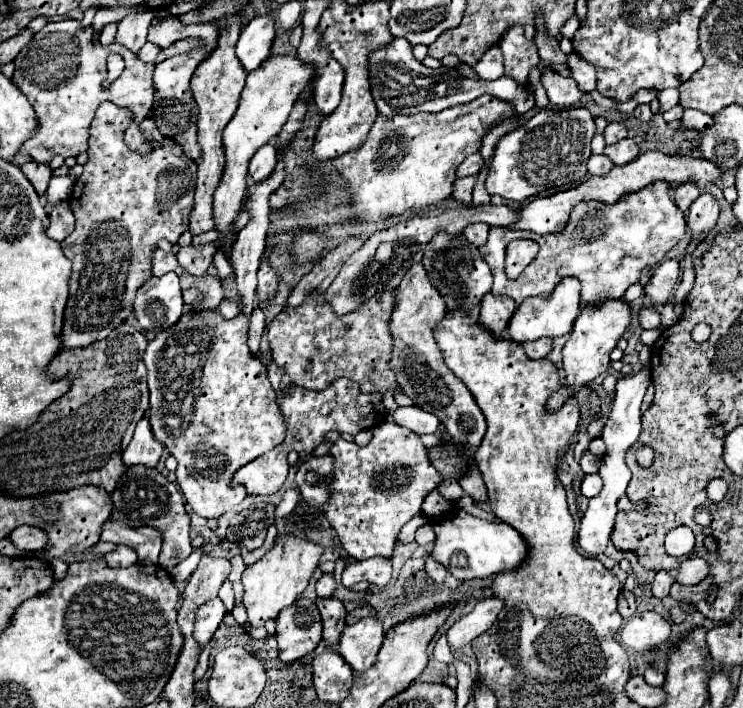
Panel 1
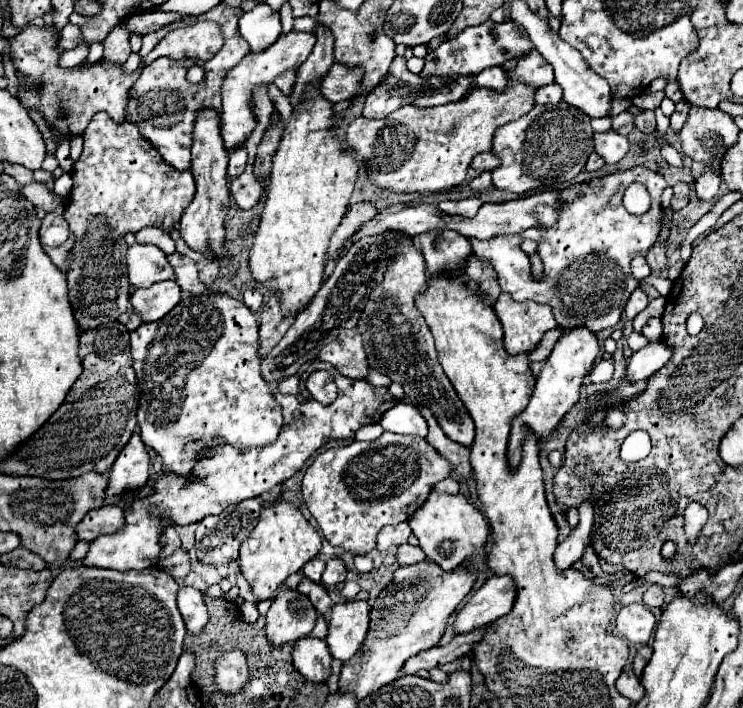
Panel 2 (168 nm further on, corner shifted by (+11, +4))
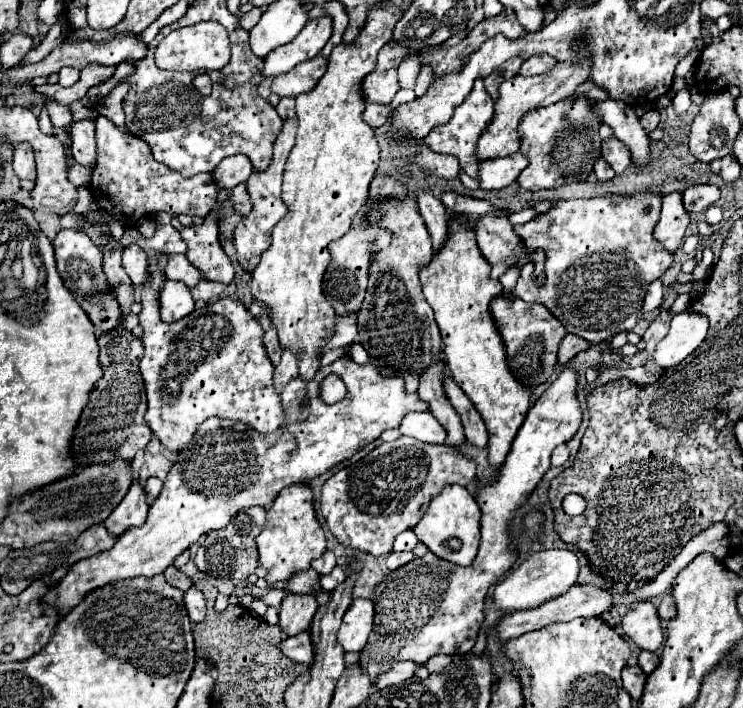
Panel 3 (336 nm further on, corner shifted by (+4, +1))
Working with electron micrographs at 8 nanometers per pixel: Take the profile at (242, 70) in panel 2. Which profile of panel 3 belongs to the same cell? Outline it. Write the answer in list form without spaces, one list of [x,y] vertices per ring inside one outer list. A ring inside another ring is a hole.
[[[328,16],[310,20],[292,42],[274,48],[264,58],[266,62],[262,68],[262,76],[278,76],[282,72],[290,72],[296,64],[314,58],[316,54],[320,54],[330,34],[332,34],[332,20]]]

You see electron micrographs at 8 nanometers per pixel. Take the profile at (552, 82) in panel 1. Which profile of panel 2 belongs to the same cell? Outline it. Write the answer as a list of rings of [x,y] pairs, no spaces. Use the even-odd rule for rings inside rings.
[[[529,53],[517,61],[513,70],[506,72],[510,80],[527,81],[529,85],[543,87],[554,83],[553,67],[539,55],[539,53]]]

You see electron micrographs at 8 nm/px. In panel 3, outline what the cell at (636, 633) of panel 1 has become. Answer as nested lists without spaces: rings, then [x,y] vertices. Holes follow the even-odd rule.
[[[634,602],[622,618],[622,632],[642,650],[656,652],[664,642],[664,630],[652,602]]]

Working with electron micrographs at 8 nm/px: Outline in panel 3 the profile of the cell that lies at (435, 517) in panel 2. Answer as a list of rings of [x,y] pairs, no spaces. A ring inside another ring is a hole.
[[[448,486],[430,502],[426,514],[414,526],[414,534],[438,558],[448,560],[448,562],[458,564],[458,566],[468,566],[468,564],[472,564],[472,560],[478,552],[480,506],[476,504],[474,496],[464,486]]]

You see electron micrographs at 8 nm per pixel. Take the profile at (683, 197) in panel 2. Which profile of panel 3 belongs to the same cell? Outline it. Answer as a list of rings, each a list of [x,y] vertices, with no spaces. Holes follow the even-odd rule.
[[[710,184],[690,186],[684,190],[682,198],[684,198],[684,208],[692,214],[698,214],[698,212],[704,212],[720,198],[720,190],[718,186],[710,186]]]

